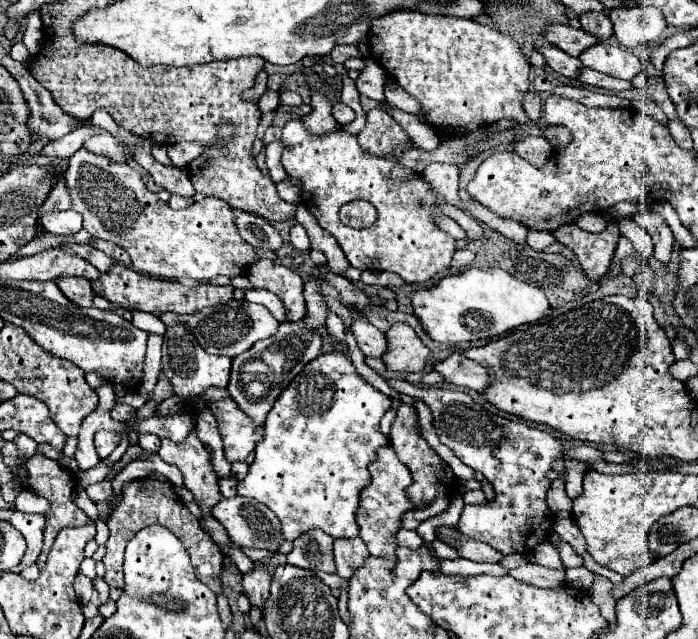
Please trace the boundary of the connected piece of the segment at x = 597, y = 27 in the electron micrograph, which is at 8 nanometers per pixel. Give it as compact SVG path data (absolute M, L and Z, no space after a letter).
M585 13L579 17L579 21L583 31L597 37L597 43L607 41L613 35L613 25L609 25L609 17L605 13Z

